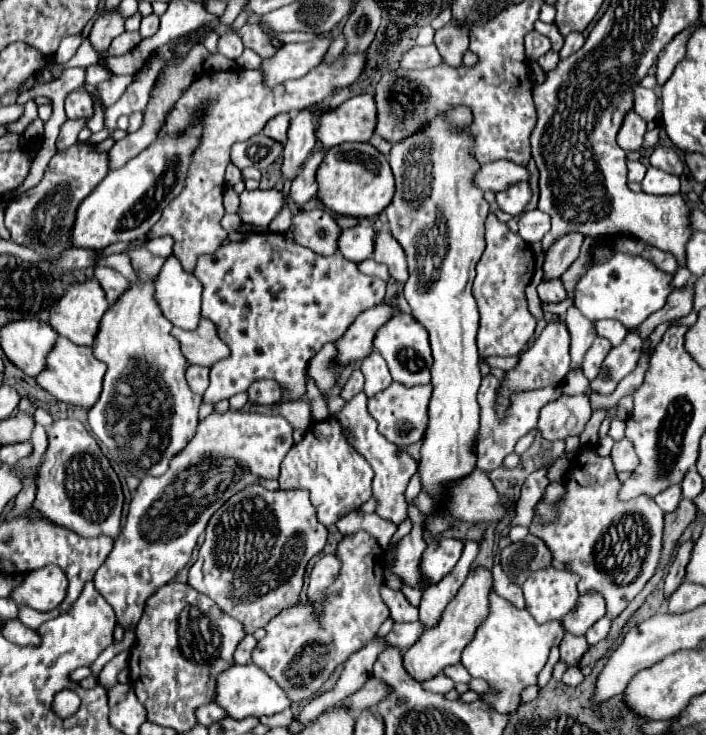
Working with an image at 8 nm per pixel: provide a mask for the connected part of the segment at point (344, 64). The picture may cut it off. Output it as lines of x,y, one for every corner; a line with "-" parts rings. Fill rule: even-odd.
366,52
360,54
340,54
334,62
322,62
320,66
312,68
304,78
282,82
280,86
264,86
264,70
220,70
220,72
204,72
194,84
180,96
180,100
170,110
164,128
158,136
164,134
180,134
190,118
192,112
202,104
208,102
210,108
204,114
204,134
200,140
198,150
192,156
192,164
188,170
184,190
164,208
160,220
152,230
146,234
146,240
170,236
174,240
172,254
182,262
186,272
192,272
196,266
196,258
200,254
210,254
220,248
226,240
226,230
220,226
224,216
222,206
222,192
224,192
224,168
228,164
230,148
236,142
244,142
254,134
260,134
264,124
282,112
298,112
310,106
316,106
324,98
332,96
336,88
350,86
360,78
364,72
364,62
368,62

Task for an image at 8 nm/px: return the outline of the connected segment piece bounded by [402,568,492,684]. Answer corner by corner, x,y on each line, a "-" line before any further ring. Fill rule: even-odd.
484,568
472,570
468,574
466,582
462,584
462,588
458,590
454,602
444,608
444,614
440,616
440,622
432,630
426,630
418,638
418,642
404,652
404,656
402,656
404,658
404,668
408,670
408,674
412,674
412,678
416,682
422,684
422,682
438,676
446,666
452,666
452,664
460,662
462,648
472,640
476,628
480,626
480,622
488,614
488,592
490,590
492,590
492,574

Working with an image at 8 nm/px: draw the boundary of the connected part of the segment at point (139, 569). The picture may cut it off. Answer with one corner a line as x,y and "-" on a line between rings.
228,410
228,412
212,412
206,416
192,442
172,458
170,468
160,478
144,478
134,492
130,502
130,510
126,516
126,524
118,534
112,552
104,560
104,564
94,574
96,590
106,598
106,602
114,608
118,624
128,630
136,626
144,612
144,602
148,596
156,594
156,590
170,580
190,562
192,550
196,546
198,536
204,532
212,514
236,492
244,490
250,484
258,484
260,480
276,480
280,474
280,462
286,452
292,448
292,428
290,424
272,414
244,412
244,410

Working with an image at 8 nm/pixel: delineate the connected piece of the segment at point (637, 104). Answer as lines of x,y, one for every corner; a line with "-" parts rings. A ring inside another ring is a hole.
642,86
634,88
634,112
646,122
656,122
658,118
658,96
654,90

